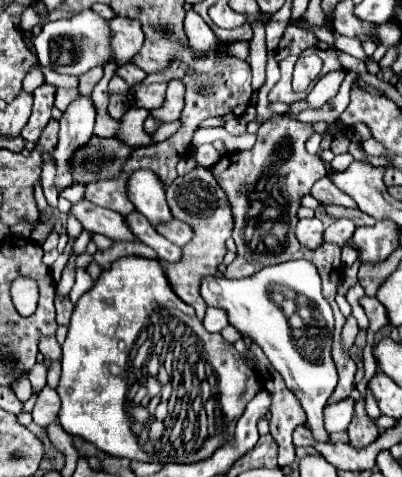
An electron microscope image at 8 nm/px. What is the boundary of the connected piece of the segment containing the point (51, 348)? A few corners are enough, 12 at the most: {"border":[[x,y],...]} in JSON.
{"border":[[53,336],[39,340],[47,362],[61,362],[61,346]]}

